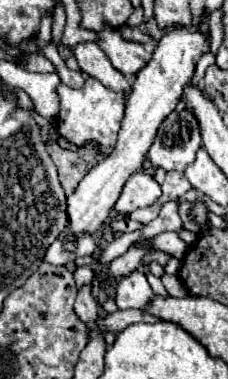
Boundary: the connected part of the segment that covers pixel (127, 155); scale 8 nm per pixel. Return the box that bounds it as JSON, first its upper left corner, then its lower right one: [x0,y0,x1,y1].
[66,22,210,250]

